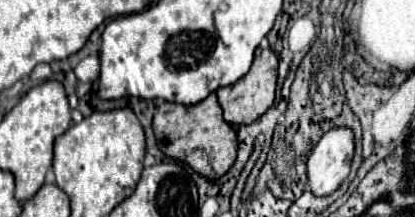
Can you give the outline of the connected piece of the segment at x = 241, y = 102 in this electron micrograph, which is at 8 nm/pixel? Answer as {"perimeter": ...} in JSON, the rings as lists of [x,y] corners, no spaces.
{"perimeter":[[[257,48],[251,70],[235,84],[217,90],[217,98],[223,108],[225,122],[229,122],[231,126],[239,126],[239,124],[251,124],[259,116],[263,116],[273,106],[275,82],[277,82],[277,56],[275,56],[275,52],[271,48],[267,48],[267,50]]]}

